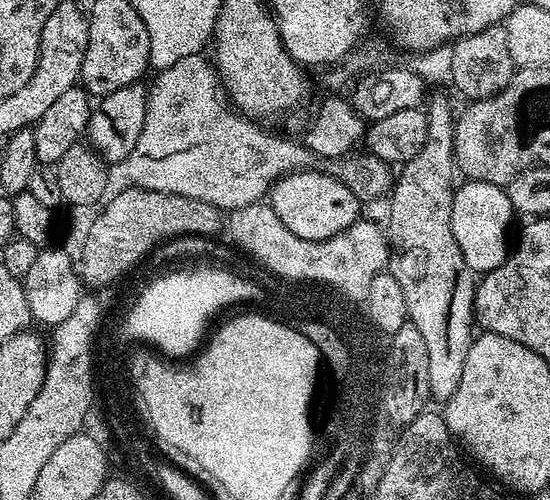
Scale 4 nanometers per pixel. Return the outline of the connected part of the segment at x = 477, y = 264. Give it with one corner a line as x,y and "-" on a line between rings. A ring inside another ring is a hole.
464,181
455,188
452,196
452,228
454,241
462,249
462,257
473,273
498,269
510,250
508,230
512,227
514,212
504,187
486,181

